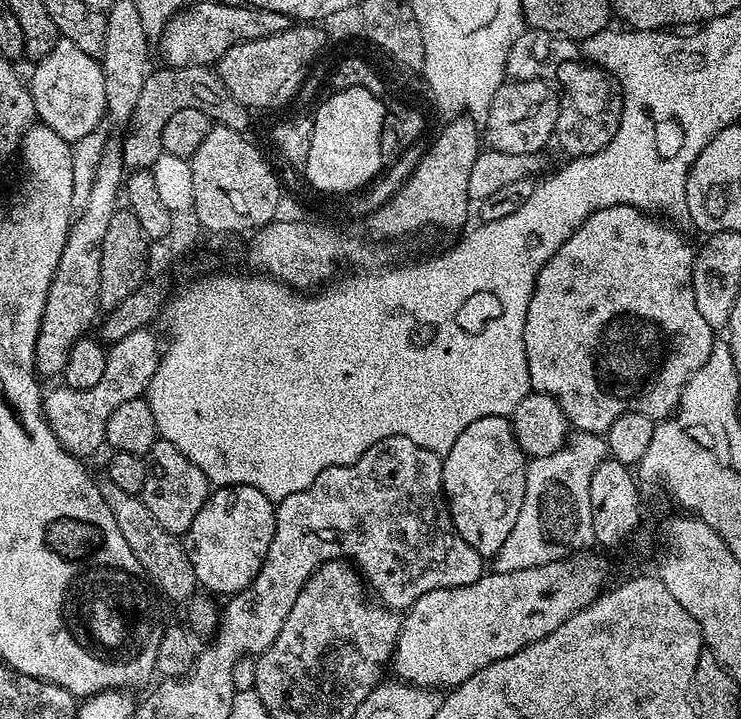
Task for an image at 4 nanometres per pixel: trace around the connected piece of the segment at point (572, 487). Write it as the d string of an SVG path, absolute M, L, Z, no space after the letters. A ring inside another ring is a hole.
M576 432L571 437L570 446L527 461L522 510L518 510L518 522L514 522L510 538L502 542L502 550L498 550L494 558L495 571L526 570L530 566L563 560L593 547L596 535L592 529L590 478L607 456L608 441L603 435Z

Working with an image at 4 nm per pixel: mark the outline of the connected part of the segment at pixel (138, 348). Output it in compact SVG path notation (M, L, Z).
M147 327L134 330L121 341L114 341L108 348L108 361L102 379L90 390L74 390L59 386L44 397L44 417L58 442L77 458L92 456L101 447L105 447L106 422L110 414L122 406L122 402L141 399L147 393L150 382L160 365L162 344L156 341L154 333Z

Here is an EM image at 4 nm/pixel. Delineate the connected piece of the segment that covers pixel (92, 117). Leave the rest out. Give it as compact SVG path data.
M59 37L50 54L46 54L35 63L31 78L28 78L29 92L35 104L36 115L41 123L44 123L56 134L68 143L73 144L78 139L86 136L100 126L107 115L105 98L105 80L99 61L78 49L74 42Z

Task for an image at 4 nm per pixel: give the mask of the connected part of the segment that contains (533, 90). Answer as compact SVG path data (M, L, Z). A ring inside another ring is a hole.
M509 79L498 94L494 94L486 121L486 144L491 151L502 154L540 154L545 151L543 148L548 140L550 144L556 131L560 96L551 83L544 83L548 82Z

